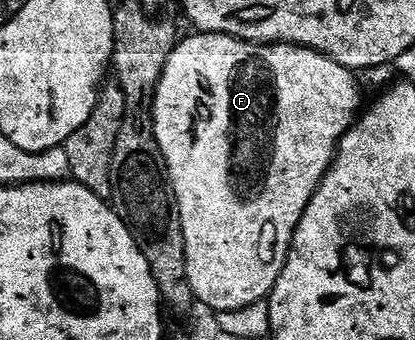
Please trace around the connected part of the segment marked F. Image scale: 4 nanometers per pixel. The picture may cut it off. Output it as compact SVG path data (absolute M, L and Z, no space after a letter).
M194 32L192 36L182 36L171 51L171 59L167 59L167 67L164 68L156 99L153 101L153 130L169 172L169 180L173 183L179 219L183 223L187 279L191 283L191 291L200 304L202 301L207 308L213 309L214 314L218 314L251 307L251 303L264 301L273 292L285 266L299 219L303 219L307 203L311 203L315 191L325 177L325 172L332 165L333 158L337 155L337 145L362 112L363 101L361 105L358 74L313 49L304 49L302 45L257 45L254 41L241 41L237 37L222 33Z

